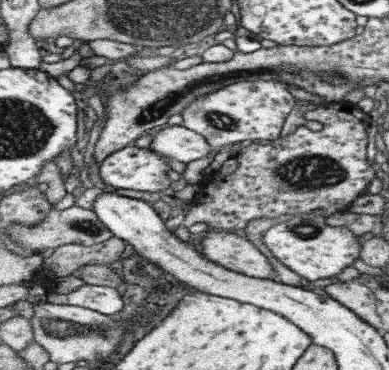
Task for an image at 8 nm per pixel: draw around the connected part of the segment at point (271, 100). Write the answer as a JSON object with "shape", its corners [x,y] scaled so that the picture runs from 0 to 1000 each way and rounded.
{"shape":[[[656,214],[648,219],[614,219],[604,224],[589,224],[563,243],[548,243],[527,259],[512,259],[501,265],[481,292],[470,292],[460,308],[468,327],[463,338],[483,346],[506,362],[514,362],[527,373],[527,384],[537,397],[537,416],[527,427],[506,427],[506,432],[491,432],[491,438],[476,441],[473,462],[468,465],[470,481],[481,497],[506,497],[517,484],[514,462],[524,459],[535,443],[548,432],[550,419],[563,411],[573,392],[589,386],[638,386],[638,384],[684,384],[712,376],[728,341],[733,314],[748,303],[748,292],[758,286],[766,270],[748,257],[743,232],[748,227],[735,224],[725,214]]]}

